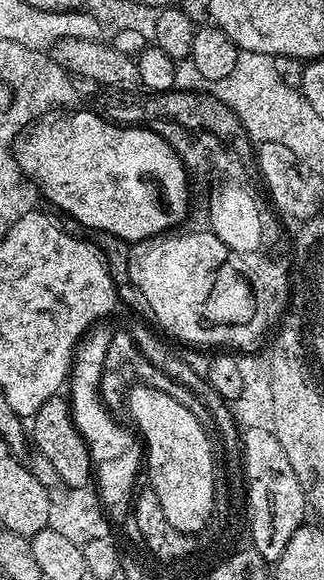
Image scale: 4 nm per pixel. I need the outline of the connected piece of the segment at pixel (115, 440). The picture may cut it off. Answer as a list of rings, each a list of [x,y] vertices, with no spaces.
[[[102,323],[95,324],[90,332],[82,338],[75,352],[68,378],[68,390],[70,389],[68,400],[70,408],[74,410],[74,425],[77,427],[79,435],[86,440],[86,449],[90,453],[92,469],[96,474],[96,492],[100,501],[103,501],[106,497],[106,477],[110,477],[110,485],[122,485],[122,481],[126,481],[126,477],[130,477],[130,481],[137,486],[140,481],[140,470],[144,465],[144,449],[140,444],[139,438],[129,428],[126,430],[124,426],[117,425],[114,422],[117,420],[107,411],[102,403],[101,395],[98,394],[100,375],[104,371],[104,355],[108,351],[111,334],[111,330],[109,328],[105,329],[104,326],[105,324]]]

